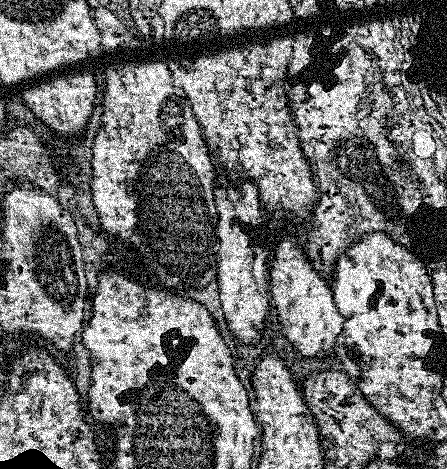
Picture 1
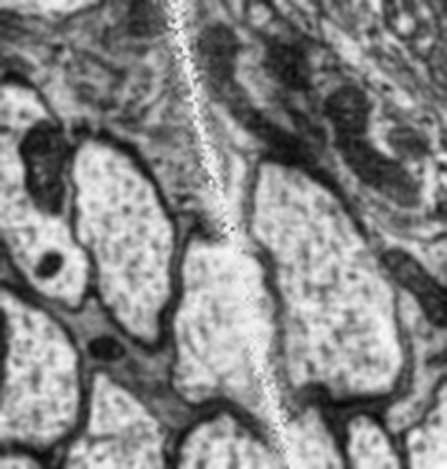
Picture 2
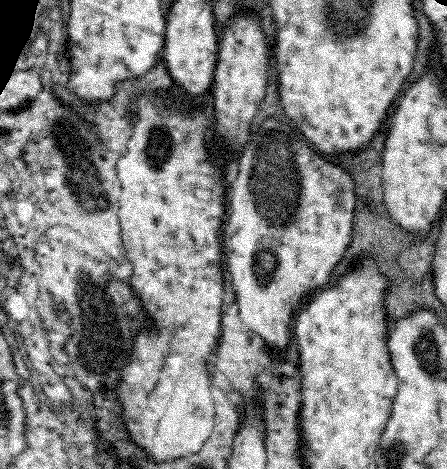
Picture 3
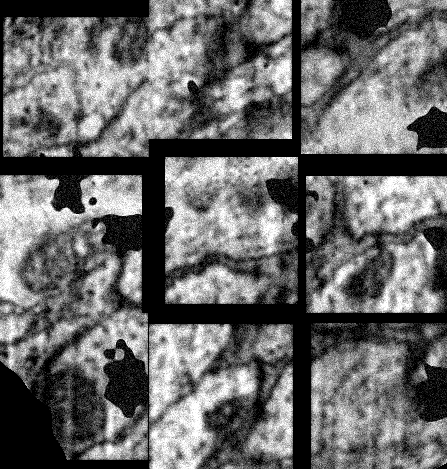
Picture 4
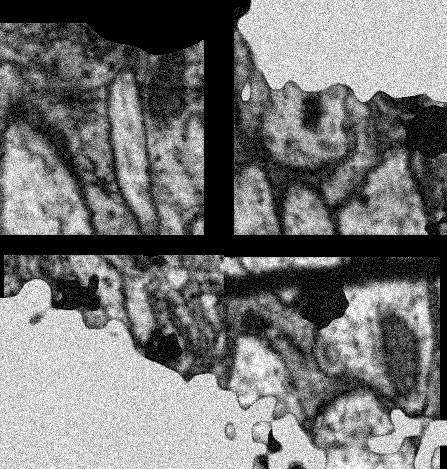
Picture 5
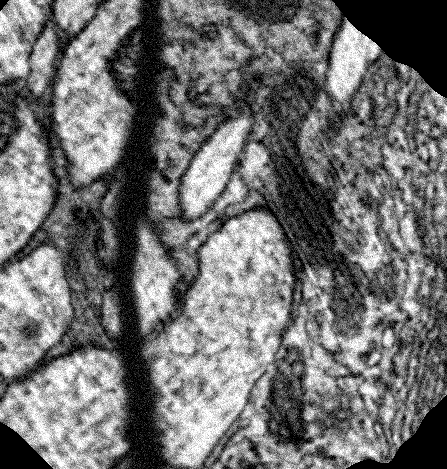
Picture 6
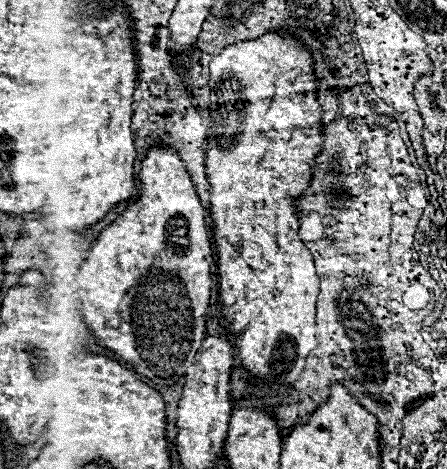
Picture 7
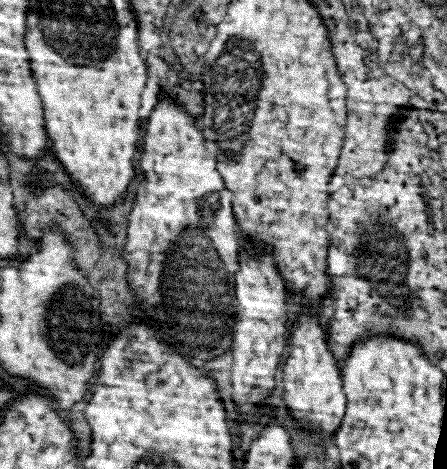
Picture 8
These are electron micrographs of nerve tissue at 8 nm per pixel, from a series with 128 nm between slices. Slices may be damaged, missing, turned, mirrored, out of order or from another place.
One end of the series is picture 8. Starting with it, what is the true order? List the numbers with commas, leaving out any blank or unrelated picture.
8, 1, 4, 7, 3, 5, 2, 6

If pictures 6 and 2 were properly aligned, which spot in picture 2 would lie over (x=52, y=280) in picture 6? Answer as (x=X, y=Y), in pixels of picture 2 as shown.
(x=126, y=410)

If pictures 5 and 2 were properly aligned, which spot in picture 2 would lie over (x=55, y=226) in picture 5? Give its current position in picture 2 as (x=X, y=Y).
(x=123, y=192)

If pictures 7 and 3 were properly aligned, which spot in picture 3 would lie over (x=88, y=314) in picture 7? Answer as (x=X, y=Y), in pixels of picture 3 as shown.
(x=346, y=200)

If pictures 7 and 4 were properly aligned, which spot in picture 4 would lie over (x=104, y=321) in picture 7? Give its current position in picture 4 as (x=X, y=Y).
(x=322, y=223)

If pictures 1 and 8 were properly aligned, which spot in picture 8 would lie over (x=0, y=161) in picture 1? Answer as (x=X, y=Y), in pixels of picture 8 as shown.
(x=30, y=236)

